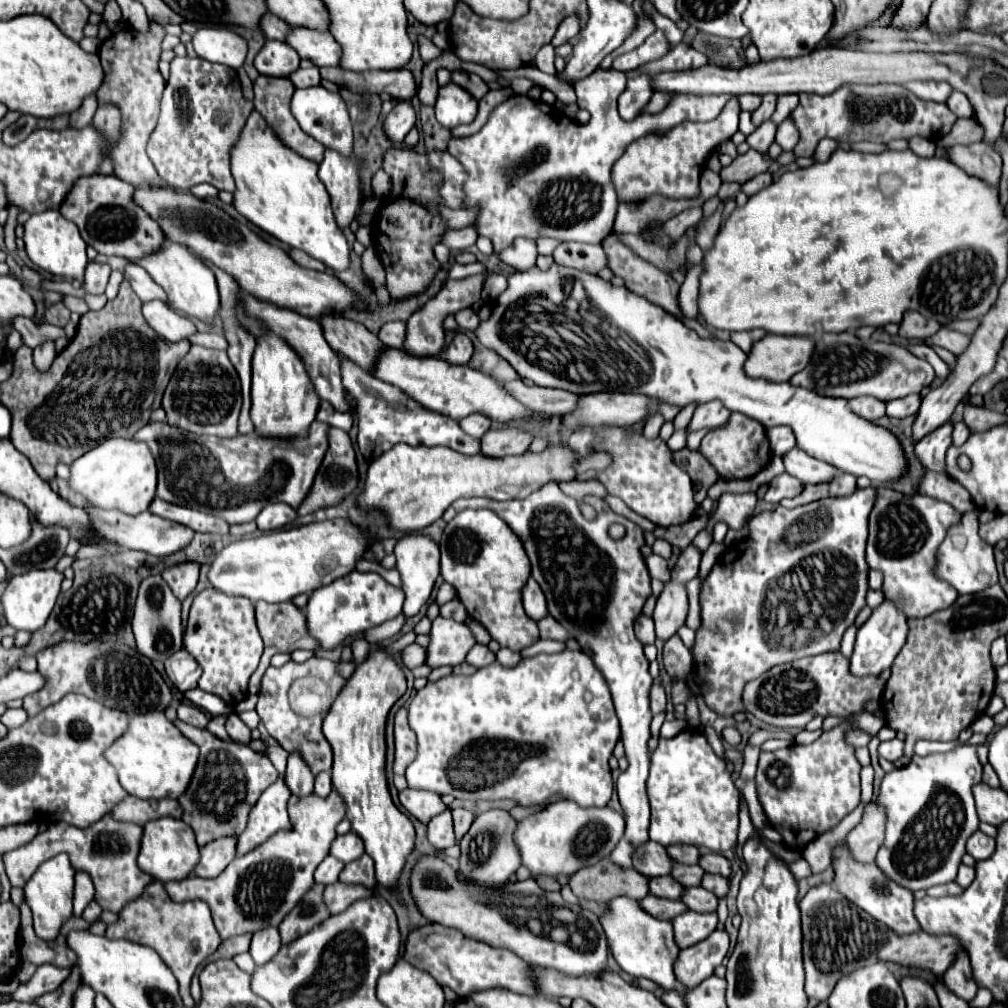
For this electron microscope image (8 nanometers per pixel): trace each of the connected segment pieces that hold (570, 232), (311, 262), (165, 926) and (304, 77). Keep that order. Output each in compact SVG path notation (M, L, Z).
M597 69L587 79L577 81L574 90L577 104L581 109L591 113L591 121L581 125L565 115L563 127L563 113L557 111L555 105L547 105L543 101L535 101L527 95L513 95L501 105L495 107L489 121L481 131L471 137L453 137L449 141L449 153L463 165L469 179L463 185L467 193L467 203L473 207L481 203L483 213L477 219L479 235L487 235L493 241L495 253L509 247L515 237L529 237L539 239L543 237L557 237L563 241L583 241L583 243L601 243L611 231L617 213L617 193L611 181L611 167L623 155L629 143L641 139L643 135L657 133L665 135L671 127L677 127L685 119L693 121L711 121L719 115L725 103L737 95L675 95L673 101L657 115L643 113L633 121L623 121L617 113L617 97L625 91L627 75L615 69Z
M291 249L289 255L291 255L291 259L293 259L295 263L299 263L299 265L305 267L305 269L313 269L313 271L325 271L325 269L327 269L327 267L323 267L323 263L315 263L315 259L311 259L305 251Z
M151 881L147 885L147 891L139 895L139 899L133 899L119 911L119 919L111 925L107 925L105 931L107 939L129 939L141 945L147 945L159 953L159 957L167 963L167 967L173 971L173 975L179 981L179 993L183 997L185 1005L195 1005L191 993L189 993L189 983L195 973L195 969L219 947L221 937L215 929L211 911L207 909L207 903L195 899L195 901L183 901L175 903L161 881Z
M309 67L309 69L297 69L295 73L289 75L289 79L293 81L295 87L313 87L321 83L321 75L317 67Z

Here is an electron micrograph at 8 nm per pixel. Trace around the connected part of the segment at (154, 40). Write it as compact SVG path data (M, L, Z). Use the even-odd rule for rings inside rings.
M149 21L147 33L141 33L131 25L125 25L119 33L113 33L99 47L101 65L105 69L105 81L97 91L97 103L115 105L121 111L121 139L111 149L109 159L113 161L113 173L119 179L131 183L133 187L147 187L147 185L157 187L159 183L165 185L165 181L157 175L151 159L145 153L147 139L159 119L159 101L165 89L165 79L159 71L163 37L165 37L165 27L155 21Z

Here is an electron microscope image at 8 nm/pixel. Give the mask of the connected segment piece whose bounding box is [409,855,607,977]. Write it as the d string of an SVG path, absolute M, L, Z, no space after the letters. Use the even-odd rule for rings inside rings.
M421 855L415 863L415 867L411 869L411 887L409 887L415 907L431 923L453 927L457 931L463 931L463 935L467 935L471 939L479 939L479 941L491 943L495 947L505 947L505 949L513 951L515 955L519 955L527 963L541 965L541 967L555 967L561 973L567 973L573 977L591 975L591 973L599 975L601 969L607 967L607 941L605 941L605 933L601 931L601 927L595 925L595 951L593 949L589 949L589 951L573 949L567 943L555 943L547 937L533 935L527 927L517 927L517 925L509 923L497 909L493 909L485 903L485 899L491 897L491 891L477 891L477 889L463 885L461 879L453 873L455 869L449 863L445 863L441 855L437 855L437 865L449 867L451 873L445 875L439 869L433 871L431 855Z

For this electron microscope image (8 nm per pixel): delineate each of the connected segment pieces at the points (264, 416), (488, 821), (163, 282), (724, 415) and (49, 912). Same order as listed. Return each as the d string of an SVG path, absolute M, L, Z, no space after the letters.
M265 333L253 353L253 383L251 383L251 421L257 435L291 439L291 435L307 435L307 427L315 421L319 395L303 367L299 355L277 335Z
M489 809L477 815L471 825L471 831L467 831L467 835L463 835L459 843L461 845L459 871L463 873L463 877L475 879L477 883L487 883L487 885L505 883L509 875L515 873L521 865L519 847L515 847L515 839L513 839L515 827L517 827L517 821L505 809Z
M163 243L163 247L151 255L147 255L141 261L131 261L139 267L143 267L157 285L161 285L169 297L169 303L175 311L185 313L185 315L193 315L201 321L213 321L213 317L219 311L219 291L217 291L217 283L215 283L215 275L213 271L195 255L191 255L185 247L177 245L177 243Z
M717 399L711 403L701 403L695 409L695 415L689 423L689 431L697 431L701 427L719 427L729 419L731 411L727 407L723 407L723 403L719 403Z
M61 853L49 861L45 861L23 887L25 899L33 911L33 927L35 927L35 933L39 939L53 941L59 935L61 925L73 915L73 881L75 881L73 877L75 877L75 871L73 871L67 855Z

